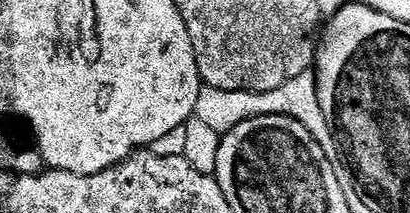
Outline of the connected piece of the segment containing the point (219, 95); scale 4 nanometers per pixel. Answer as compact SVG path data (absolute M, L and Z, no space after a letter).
M312 71L298 75L298 79L290 79L290 83L282 83L282 87L274 87L274 91L262 91L261 93L222 91L218 87L204 85L198 95L194 115L198 119L202 119L202 123L206 123L211 129L222 135L234 131L234 127L238 127L238 123L246 123L255 117L286 115L294 118L298 123L302 123L302 127L306 127L306 131L310 131L310 135L314 135L314 139L318 139L322 151L326 151L328 157L335 158L338 153L336 136L333 135L330 123L322 111L322 103L316 86L316 74Z

